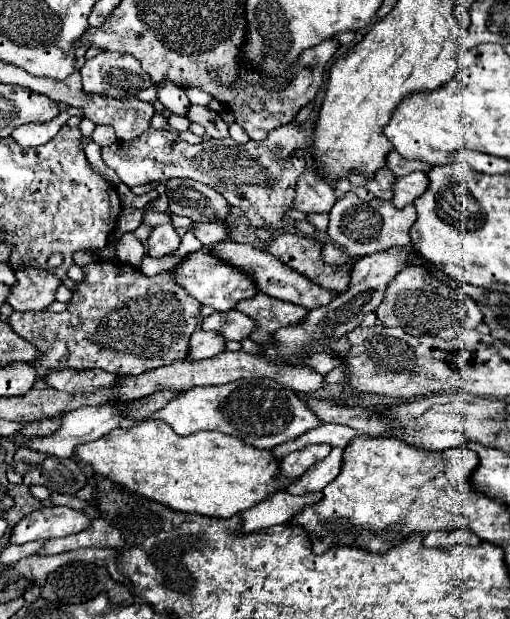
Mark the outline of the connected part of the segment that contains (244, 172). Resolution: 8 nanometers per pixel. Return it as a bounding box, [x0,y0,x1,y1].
[103,126,309,232]

